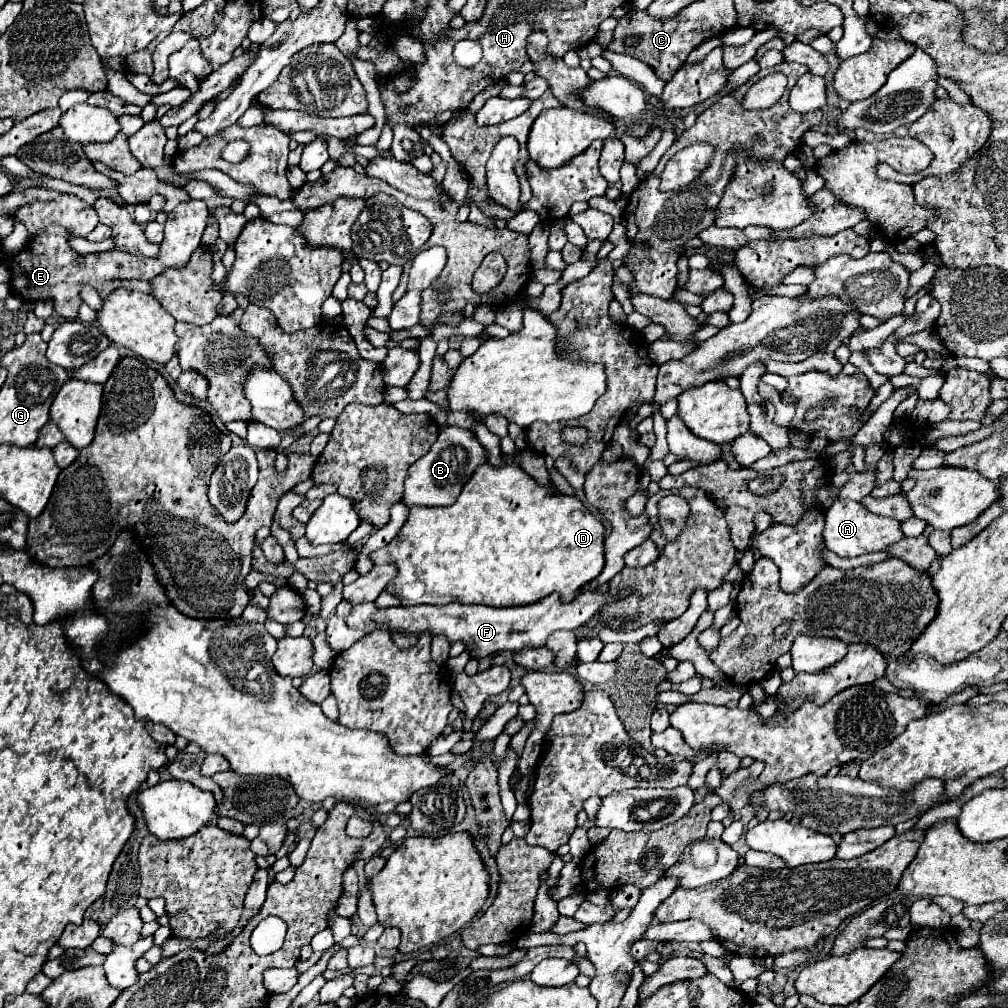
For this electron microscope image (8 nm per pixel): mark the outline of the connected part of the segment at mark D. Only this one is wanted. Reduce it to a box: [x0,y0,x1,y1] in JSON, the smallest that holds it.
[372,463,604,607]

